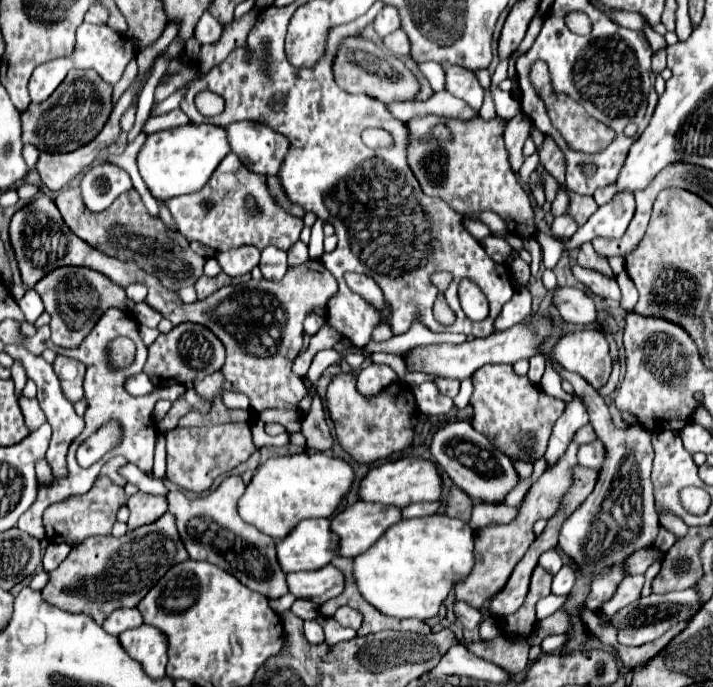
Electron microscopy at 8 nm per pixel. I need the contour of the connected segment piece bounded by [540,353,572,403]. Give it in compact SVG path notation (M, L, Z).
M546 353L546 371L544 371L544 375L542 375L540 387L542 387L542 391L546 391L548 395L554 395L554 397L558 397L558 399L566 399L566 403L568 403L568 401L572 399L572 395L568 395L568 393L560 387L562 377L558 375L558 371L554 369L554 363L550 363L550 361L552 361L552 355Z

